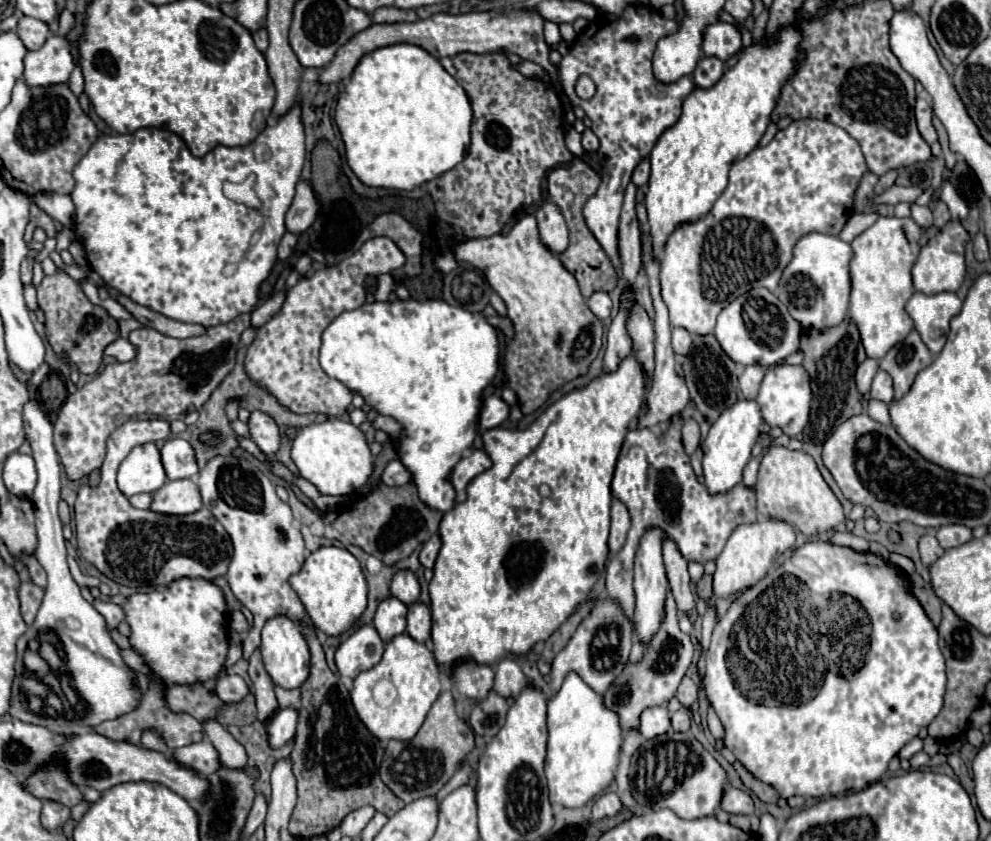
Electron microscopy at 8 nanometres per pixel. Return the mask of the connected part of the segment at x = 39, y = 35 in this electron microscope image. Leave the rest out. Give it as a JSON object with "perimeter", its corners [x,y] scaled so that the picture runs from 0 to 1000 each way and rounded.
{"perimeter":[[[21,20],[19,23],[19,32],[17,32],[17,42],[21,44],[23,54],[29,58],[29,61],[37,61],[43,56],[43,51],[47,49],[49,44],[49,32],[39,25],[39,23],[33,23],[33,20]]]}

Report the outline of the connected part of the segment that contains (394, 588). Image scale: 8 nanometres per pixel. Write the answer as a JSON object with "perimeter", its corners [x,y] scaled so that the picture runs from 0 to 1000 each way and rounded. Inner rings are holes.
{"perimeter":[[[403,677],[395,691],[395,707],[415,719],[423,712],[423,691],[415,677]]]}

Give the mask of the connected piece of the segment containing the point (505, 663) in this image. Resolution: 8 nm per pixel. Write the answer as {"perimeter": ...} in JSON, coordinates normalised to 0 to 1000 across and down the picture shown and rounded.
{"perimeter":[[[506,784],[499,793],[499,815],[497,822],[506,829],[522,829],[532,815],[532,805],[518,784]]]}

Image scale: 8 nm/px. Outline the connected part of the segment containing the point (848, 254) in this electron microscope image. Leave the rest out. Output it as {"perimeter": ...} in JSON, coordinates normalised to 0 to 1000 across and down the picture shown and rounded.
{"perimeter":[[[812,277],[800,294],[800,308],[792,317],[786,334],[784,353],[794,363],[800,379],[810,389],[843,389],[847,386],[857,370],[859,351],[859,327],[857,313],[861,308],[861,296],[857,289],[849,287],[843,279],[830,277]]]}

